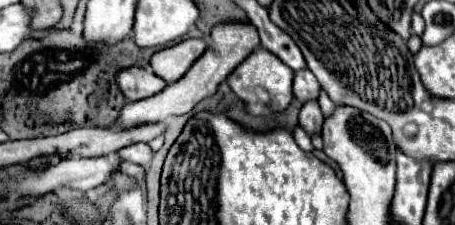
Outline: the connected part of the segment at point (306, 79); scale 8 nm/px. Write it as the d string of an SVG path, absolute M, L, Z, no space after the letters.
M302 69L294 73L294 97L300 103L306 103L308 99L316 99L320 91L320 83L316 83L316 77L312 75L312 71Z

